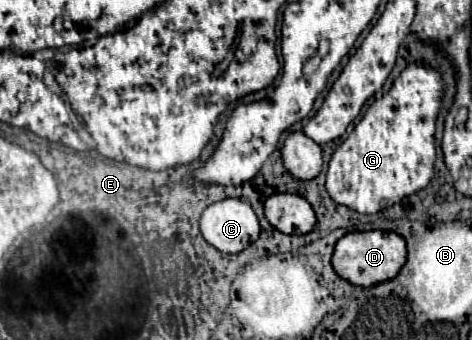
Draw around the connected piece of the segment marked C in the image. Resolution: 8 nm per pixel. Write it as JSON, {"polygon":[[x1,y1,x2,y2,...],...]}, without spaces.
{"polygon":[[222,199,204,209,200,231,218,251,240,253,260,237,260,223,248,201]]}

